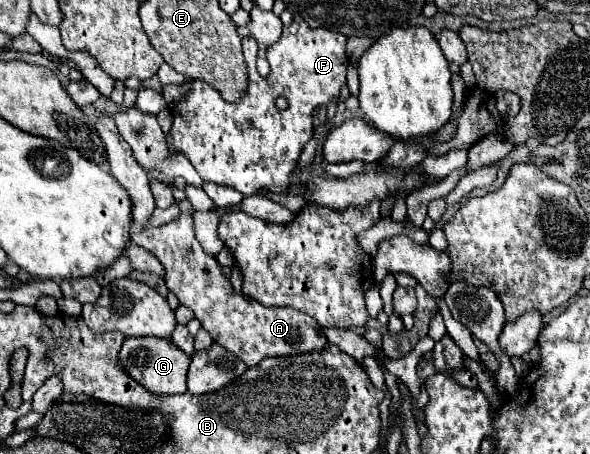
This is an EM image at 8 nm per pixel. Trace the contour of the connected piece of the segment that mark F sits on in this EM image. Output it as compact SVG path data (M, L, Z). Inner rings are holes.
M293 18L289 26L283 26L283 34L279 42L267 48L269 76L263 78L257 72L257 42L245 38L243 40L243 58L247 64L247 94L239 102L223 102L223 96L207 82L191 82L189 94L173 108L173 126L167 134L169 148L175 152L183 152L199 176L205 182L215 182L221 186L229 186L243 196L253 196L259 190L271 190L275 194L285 194L291 182L291 172L297 166L303 146L313 138L313 110L329 106L331 100L339 98L339 92L345 84L347 74L347 54L345 54L347 36L323 28L309 28L301 18ZM285 96L289 100L287 110L277 110L275 100Z

